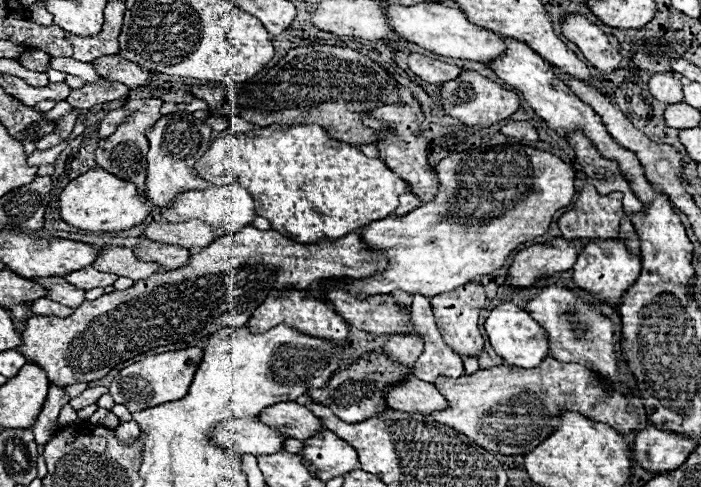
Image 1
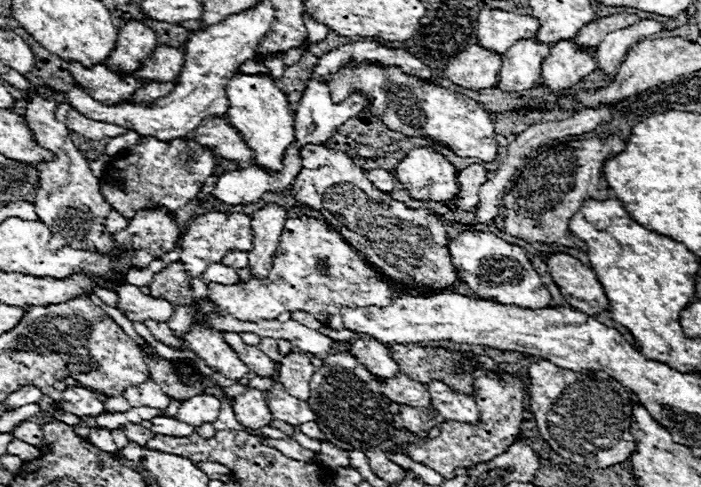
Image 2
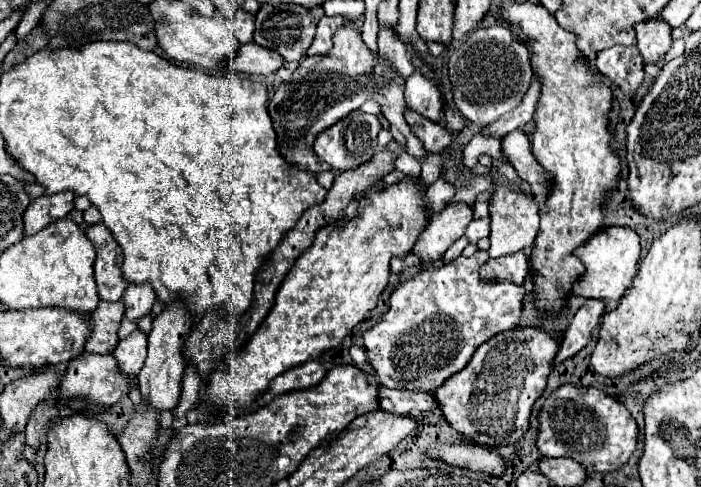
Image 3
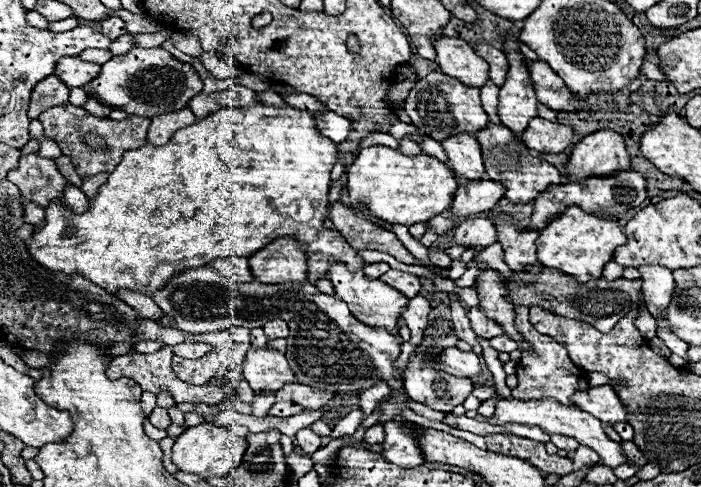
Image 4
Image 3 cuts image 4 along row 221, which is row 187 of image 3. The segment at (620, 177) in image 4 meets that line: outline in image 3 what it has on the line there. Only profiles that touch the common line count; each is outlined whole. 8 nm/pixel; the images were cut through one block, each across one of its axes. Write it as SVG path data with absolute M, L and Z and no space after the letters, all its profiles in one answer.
M514 130L504 136L504 154L508 154L508 160L516 168L518 176L530 184L534 196L546 198L550 194L552 184L546 180L544 168L532 152L530 138L522 130Z

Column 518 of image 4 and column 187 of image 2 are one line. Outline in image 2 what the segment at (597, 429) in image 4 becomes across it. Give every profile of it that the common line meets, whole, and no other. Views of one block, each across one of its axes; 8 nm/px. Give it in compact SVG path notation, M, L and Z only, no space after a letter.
M200 394L194 398L188 398L180 404L176 418L198 428L206 422L214 422L220 412L220 400L210 394Z

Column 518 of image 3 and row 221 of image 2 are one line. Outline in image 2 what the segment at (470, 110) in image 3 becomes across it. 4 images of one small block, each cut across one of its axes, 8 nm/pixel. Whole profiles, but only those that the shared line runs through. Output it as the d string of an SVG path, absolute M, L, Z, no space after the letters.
M46 86L38 88L38 96L28 98L26 102L26 124L30 126L30 132L34 134L34 140L38 146L50 150L54 154L54 160L50 162L38 162L38 178L40 178L40 190L34 198L36 204L36 214L40 222L50 226L52 230L52 240L50 248L62 248L62 246L72 246L72 248L84 248L84 250L106 250L110 252L114 242L112 234L104 228L104 218L112 210L108 202L104 202L100 188L98 188L98 178L92 176L88 168L88 160L84 154L72 144L70 140L70 130L54 118L54 110L58 102L54 98L44 98L52 90Z

